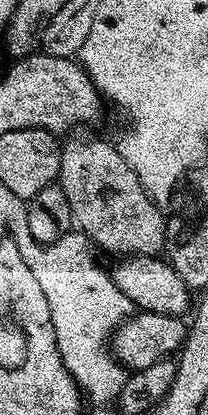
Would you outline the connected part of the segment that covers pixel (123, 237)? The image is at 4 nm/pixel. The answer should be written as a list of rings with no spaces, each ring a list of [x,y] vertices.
[[[69,139],[65,143],[64,140],[59,182],[63,193],[67,193],[67,205],[71,205],[74,224],[98,248],[101,246],[103,250],[117,255],[116,257],[130,255],[157,257],[164,252],[167,220],[161,216],[161,211],[157,208],[160,206],[146,193],[131,165],[123,161],[123,157],[112,142],[104,143],[101,139]]]

